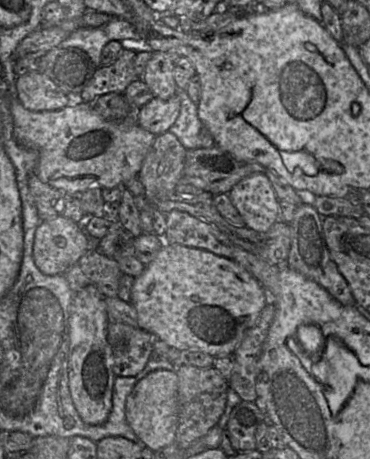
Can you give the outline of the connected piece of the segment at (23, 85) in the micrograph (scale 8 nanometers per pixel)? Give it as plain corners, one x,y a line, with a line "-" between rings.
38,71
17,77
16,95
23,106
31,111
59,110
69,104
68,94

